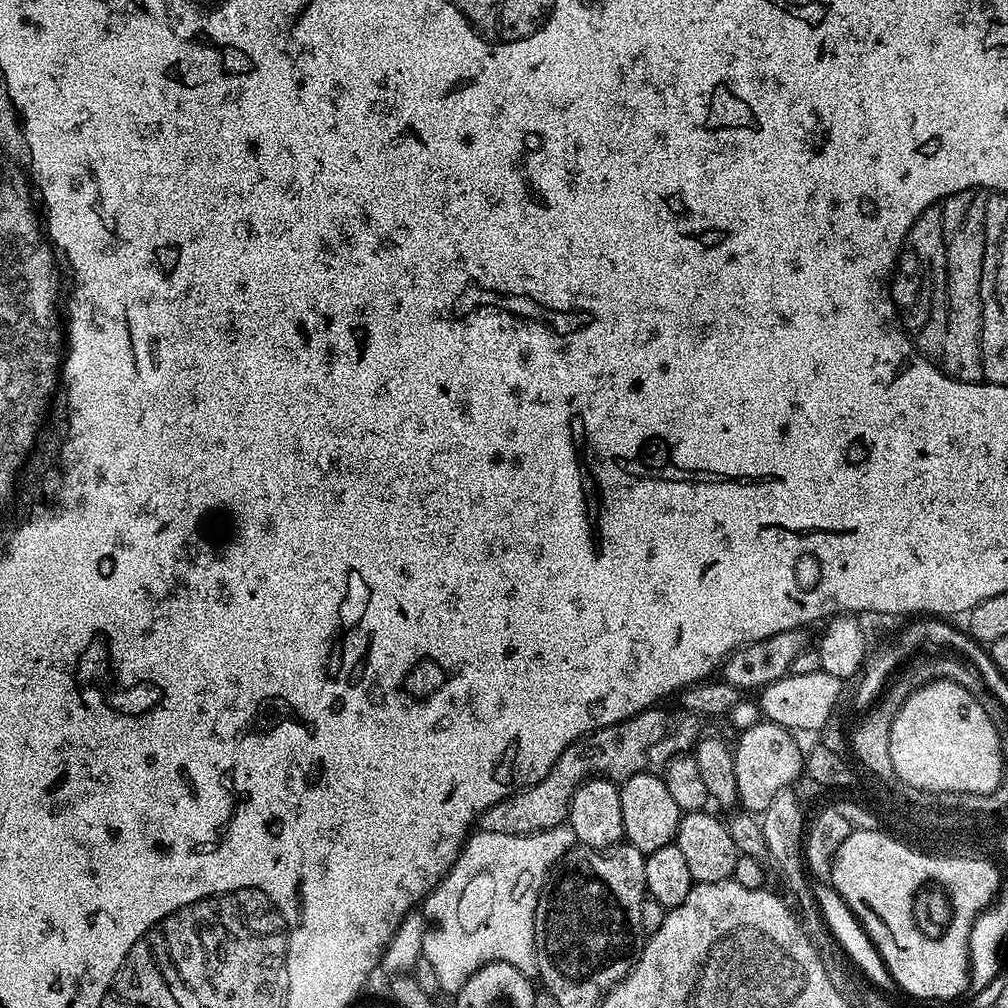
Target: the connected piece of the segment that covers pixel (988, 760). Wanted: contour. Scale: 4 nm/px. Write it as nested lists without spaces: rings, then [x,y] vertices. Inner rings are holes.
[[[933,679],[913,692],[894,718],[889,730],[889,765],[892,772],[896,771],[897,778],[902,782],[901,785],[923,786],[924,788],[992,788],[992,783],[1005,779],[1004,752],[1000,749],[1000,732],[996,729],[995,722],[988,717],[987,710],[960,684],[962,683],[955,679]]]

